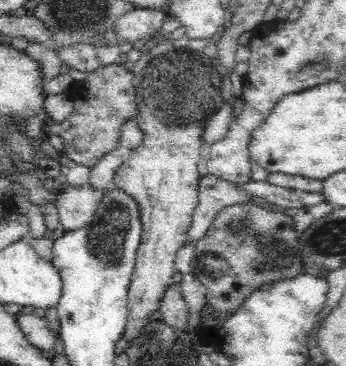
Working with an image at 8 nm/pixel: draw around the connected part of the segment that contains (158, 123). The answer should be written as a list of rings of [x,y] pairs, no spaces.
[[[171,40],[161,41],[149,50],[143,49],[131,71],[134,74],[138,106],[135,119],[143,138],[141,144],[131,148],[129,159],[119,165],[112,185],[135,200],[142,223],[140,244],[134,247],[136,263],[128,288],[129,318],[124,332],[128,342],[141,335],[143,328],[152,320],[151,314],[158,313],[159,300],[165,288],[172,283],[175,258],[184,245],[184,235],[187,233],[185,228],[189,228],[193,210],[198,204],[199,182],[203,178],[198,164],[203,162],[206,151],[202,139],[205,123],[225,102],[232,101],[232,82],[228,73],[222,70],[218,56],[207,58],[203,51],[194,51],[188,47],[175,48]]]

